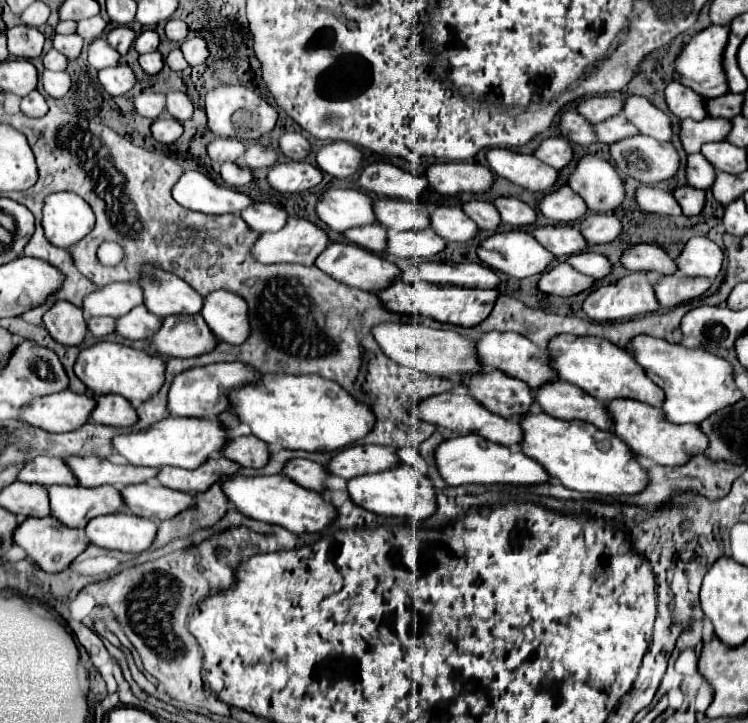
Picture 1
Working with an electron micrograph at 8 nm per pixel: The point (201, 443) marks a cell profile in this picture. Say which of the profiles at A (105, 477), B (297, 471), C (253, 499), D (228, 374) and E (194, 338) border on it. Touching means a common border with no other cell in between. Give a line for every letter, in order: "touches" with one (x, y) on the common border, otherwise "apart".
A: touches (140, 466)
B: apart
C: apart
D: touches (193, 417)
E: apart

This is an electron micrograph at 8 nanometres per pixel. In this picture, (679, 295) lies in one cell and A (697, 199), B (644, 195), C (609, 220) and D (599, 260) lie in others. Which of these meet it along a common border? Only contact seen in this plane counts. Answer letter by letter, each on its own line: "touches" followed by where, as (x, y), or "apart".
A: apart
B: apart
C: apart
D: apart

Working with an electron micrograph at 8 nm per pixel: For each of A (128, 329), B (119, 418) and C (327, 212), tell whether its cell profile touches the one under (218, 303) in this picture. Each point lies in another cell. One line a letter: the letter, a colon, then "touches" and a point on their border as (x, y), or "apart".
A: apart
B: apart
C: apart

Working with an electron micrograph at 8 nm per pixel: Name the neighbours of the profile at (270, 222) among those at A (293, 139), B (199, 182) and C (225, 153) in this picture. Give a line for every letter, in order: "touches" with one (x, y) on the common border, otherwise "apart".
A: apart
B: touches (247, 206)
C: apart

